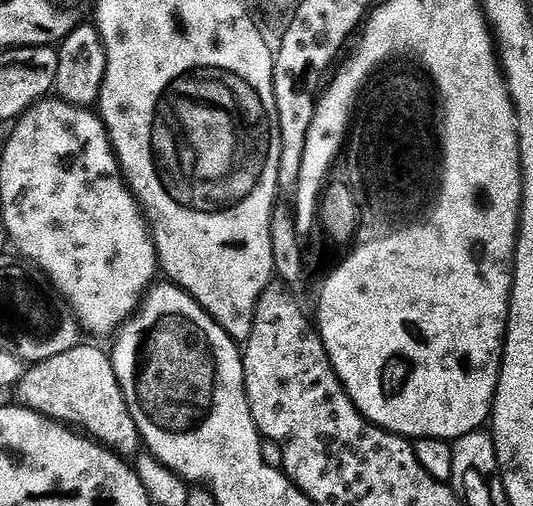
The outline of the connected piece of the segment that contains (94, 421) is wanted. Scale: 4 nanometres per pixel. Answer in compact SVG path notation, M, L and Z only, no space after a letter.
M80 345L69 353L49 357L49 361L30 364L17 384L18 391L18 402L30 411L86 433L100 444L117 449L120 456L140 454L141 436L127 407L125 389L119 383L112 356L101 348Z

